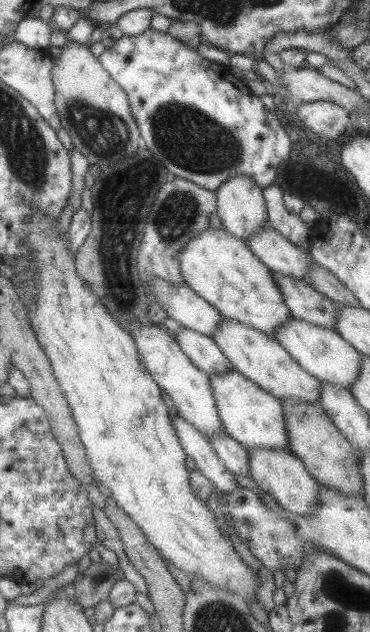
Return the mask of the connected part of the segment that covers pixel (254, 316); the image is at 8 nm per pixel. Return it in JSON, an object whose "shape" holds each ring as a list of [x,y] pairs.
{"shape":[[[207,227],[179,252],[183,281],[205,301],[216,307],[222,316],[235,319],[270,336],[273,336],[285,321],[291,319],[289,306],[285,304],[285,298],[277,286],[277,280],[273,278],[273,272],[252,253],[245,239],[233,237],[227,229]]]}

